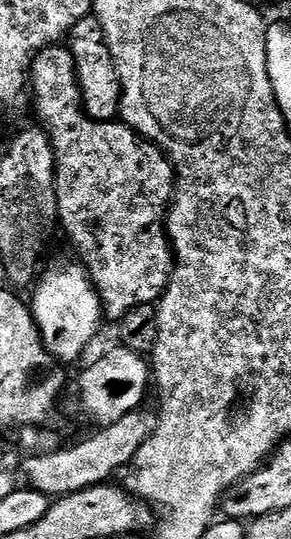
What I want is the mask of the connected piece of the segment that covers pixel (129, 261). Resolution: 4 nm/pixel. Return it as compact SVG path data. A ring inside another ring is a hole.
M53 45L44 48L36 54L36 58L30 64L30 99L36 102L36 115L39 126L48 135L49 141L56 154L56 196L58 197L58 223L68 234L68 239L72 242L72 247L76 250L75 258L81 267L88 273L88 279L96 288L96 296L100 298L100 310L105 320L119 321L130 309L138 305L147 303L155 304L163 295L164 290L168 288L168 282L172 276L172 265L174 256L172 248L168 242L168 232L166 230L166 216L168 208L172 205L172 193L176 190L176 172L167 155L160 148L148 139L143 139L138 132L132 130L127 123L123 121L113 121L111 123L99 123L90 116L85 115L83 106L80 102L80 82L76 80L76 66L74 59L68 52L67 46Z

